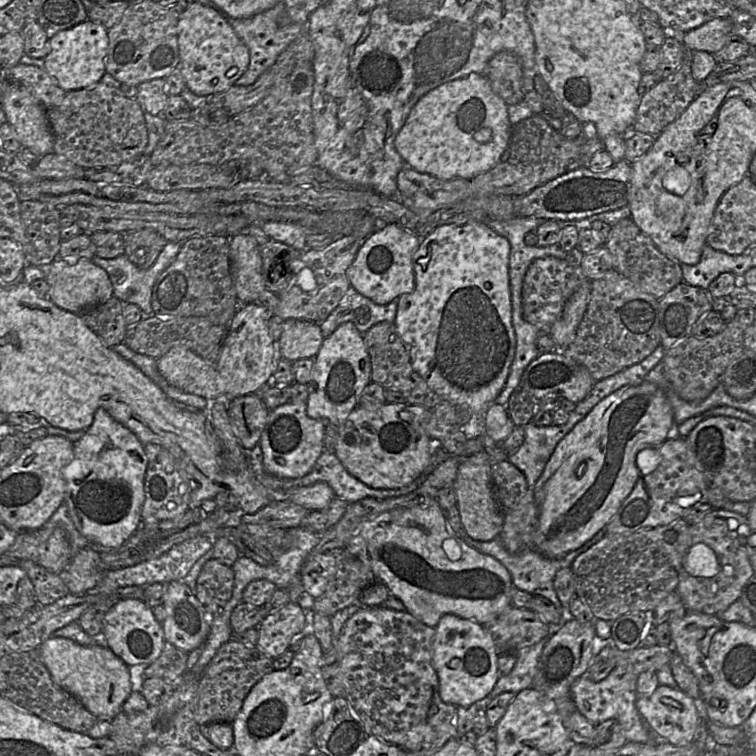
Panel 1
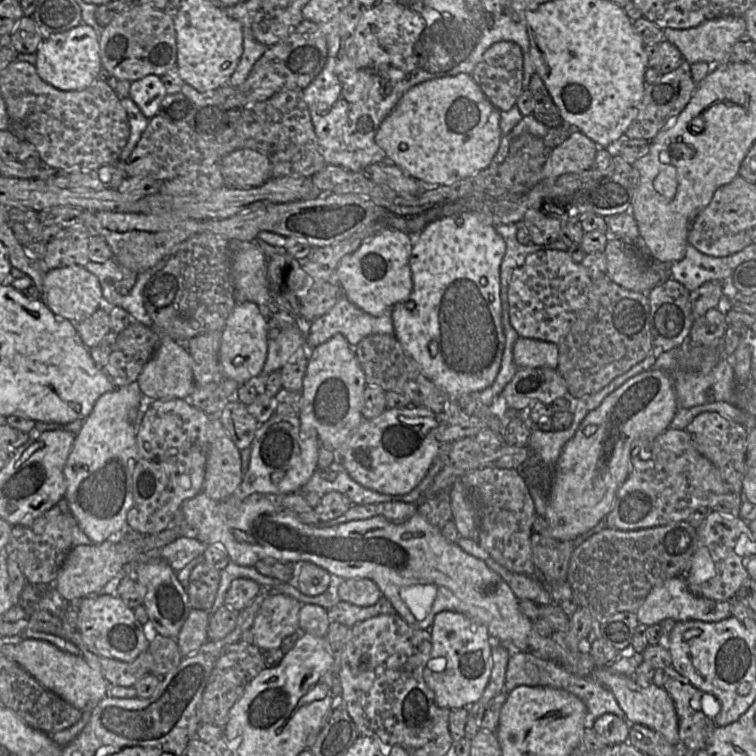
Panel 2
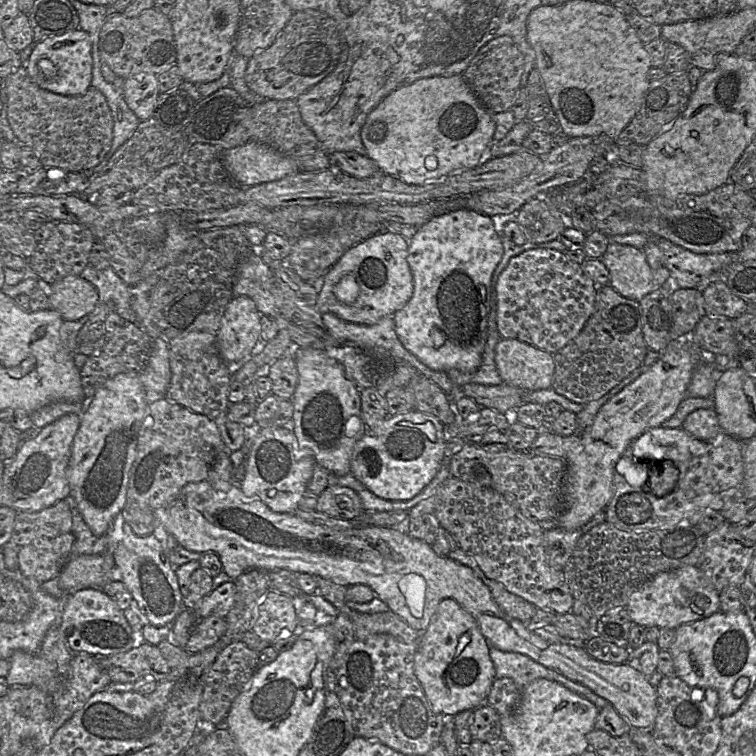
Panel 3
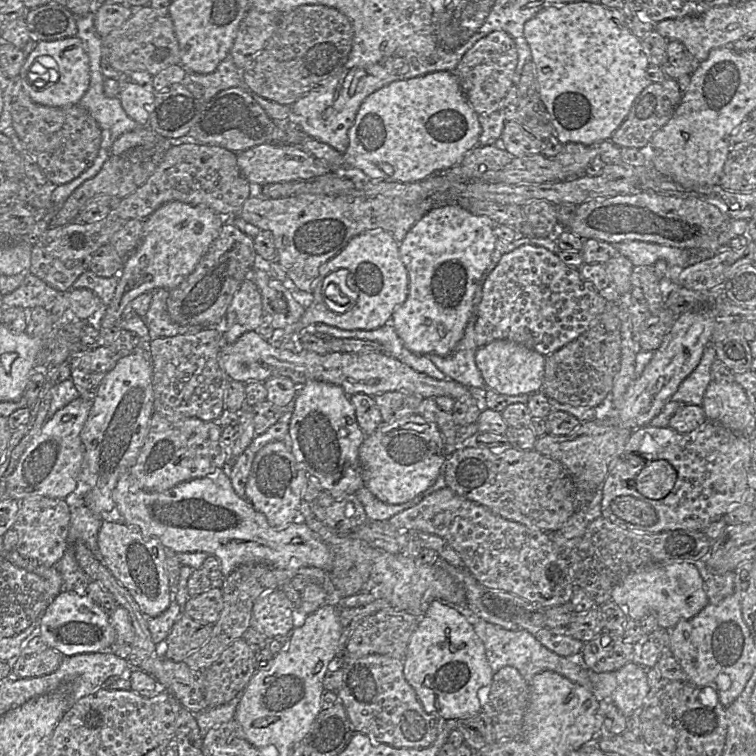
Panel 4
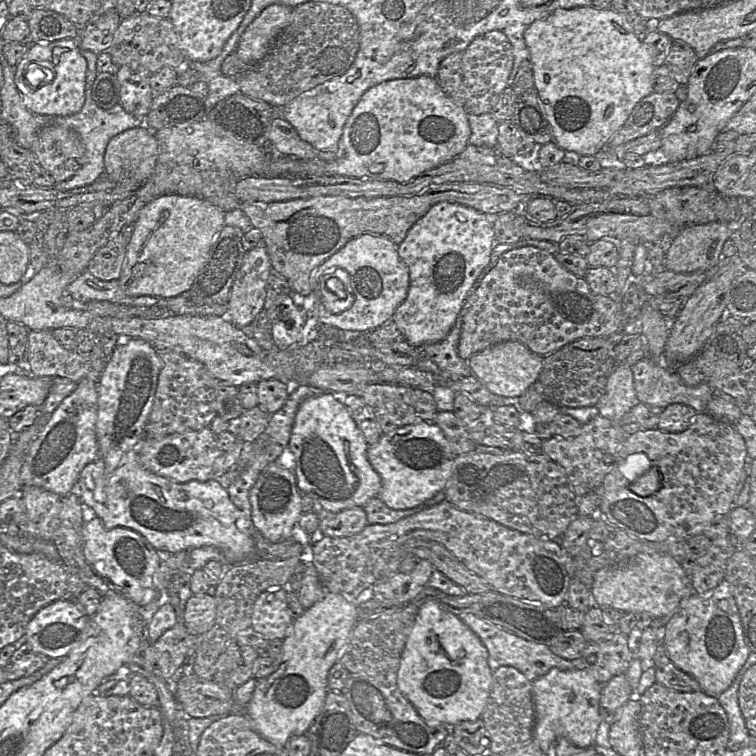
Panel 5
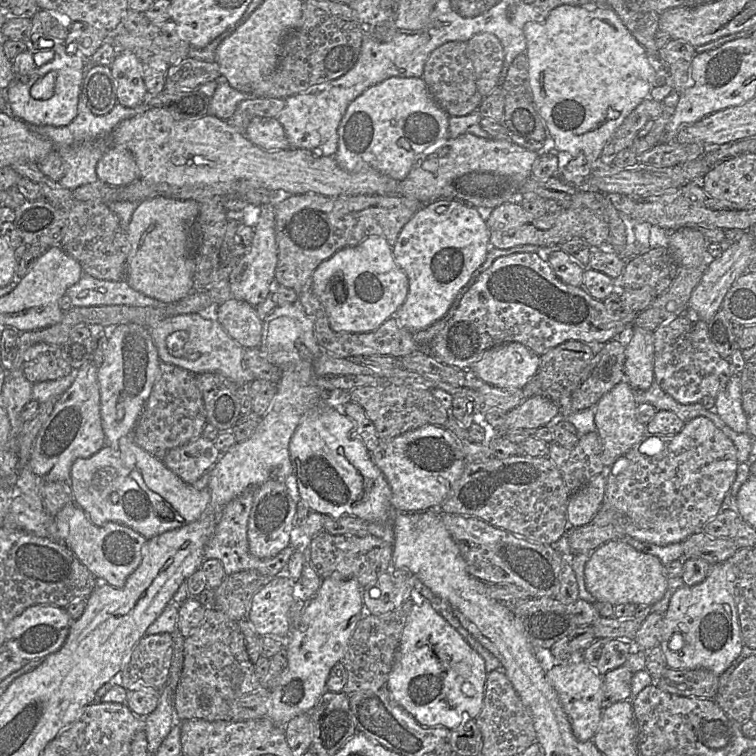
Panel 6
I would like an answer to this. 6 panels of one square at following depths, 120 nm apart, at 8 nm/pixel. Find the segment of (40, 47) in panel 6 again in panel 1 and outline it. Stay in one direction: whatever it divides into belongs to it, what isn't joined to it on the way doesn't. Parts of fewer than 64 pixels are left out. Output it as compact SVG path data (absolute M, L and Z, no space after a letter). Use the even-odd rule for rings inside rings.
M87 19L49 39L49 52L44 58L44 69L64 90L79 90L95 85L106 72L108 42L108 29Z

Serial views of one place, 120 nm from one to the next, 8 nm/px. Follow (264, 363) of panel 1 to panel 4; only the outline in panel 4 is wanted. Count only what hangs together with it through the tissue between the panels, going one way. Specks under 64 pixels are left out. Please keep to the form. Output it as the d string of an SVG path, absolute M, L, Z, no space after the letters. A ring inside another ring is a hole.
M248 277L234 294L222 322L223 343L233 344L244 333L256 331L263 315L260 291Z

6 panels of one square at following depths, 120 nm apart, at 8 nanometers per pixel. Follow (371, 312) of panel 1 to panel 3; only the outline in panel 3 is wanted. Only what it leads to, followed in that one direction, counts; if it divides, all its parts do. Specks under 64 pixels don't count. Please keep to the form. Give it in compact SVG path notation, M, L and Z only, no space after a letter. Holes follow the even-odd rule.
M331 312L322 314L322 322L327 331L341 346L355 346L363 351L386 351L395 360L402 360L414 367L420 374L436 383L446 394L452 393L457 387L443 371L436 371L421 363L413 354L407 351L399 341L392 316L386 316L373 325L362 325L344 321Z

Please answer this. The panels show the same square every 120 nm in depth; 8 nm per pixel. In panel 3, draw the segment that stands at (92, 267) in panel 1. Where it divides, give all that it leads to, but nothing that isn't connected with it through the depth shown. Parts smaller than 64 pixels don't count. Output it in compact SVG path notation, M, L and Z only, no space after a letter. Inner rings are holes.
M80 275L66 276L48 286L48 299L51 307L58 311L64 320L69 321L82 319L99 304L99 294L96 287Z

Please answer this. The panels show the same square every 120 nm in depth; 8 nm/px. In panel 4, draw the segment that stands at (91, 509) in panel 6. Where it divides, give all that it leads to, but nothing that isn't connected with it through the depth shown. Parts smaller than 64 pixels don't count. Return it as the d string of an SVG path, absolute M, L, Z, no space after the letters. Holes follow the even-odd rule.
M223 470L182 482L164 492L140 489L130 471L123 473L112 492L123 523L137 528L145 537L156 538L167 551L175 554L205 552L217 557L223 577L248 563L261 563L279 569L312 566L330 570L332 554L329 545L308 528L306 523L272 527L264 514L255 510L234 491Z

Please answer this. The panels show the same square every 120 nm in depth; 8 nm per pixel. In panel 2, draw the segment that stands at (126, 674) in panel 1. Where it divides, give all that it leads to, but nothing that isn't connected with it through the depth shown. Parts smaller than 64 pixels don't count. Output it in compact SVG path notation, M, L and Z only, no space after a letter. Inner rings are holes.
M24 639L17 644L4 644L1 652L5 657L22 666L45 688L53 691L79 710L93 709L109 695L111 684L98 669L92 667L84 657L62 651L47 641Z

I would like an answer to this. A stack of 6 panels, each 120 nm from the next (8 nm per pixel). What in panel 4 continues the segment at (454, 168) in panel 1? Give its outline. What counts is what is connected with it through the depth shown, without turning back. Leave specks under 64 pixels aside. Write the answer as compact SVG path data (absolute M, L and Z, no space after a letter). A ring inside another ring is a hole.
M438 71L394 81L370 94L360 105L348 132L344 167L361 170L371 180L414 183L442 174L478 145L481 126L454 72Z

